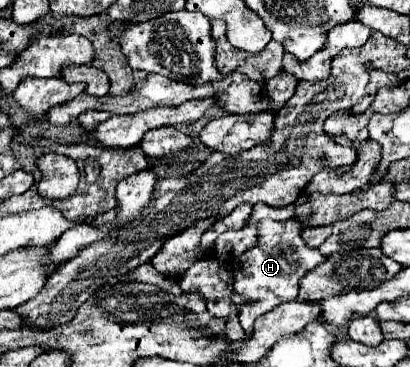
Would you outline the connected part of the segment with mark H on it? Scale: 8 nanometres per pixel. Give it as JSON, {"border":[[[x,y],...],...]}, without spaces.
{"border":[[[263,219],[263,223],[259,223],[259,243],[241,255],[233,271],[235,293],[245,299],[245,303],[241,305],[241,313],[239,313],[239,321],[245,333],[251,335],[255,319],[271,311],[271,307],[283,301],[297,299],[299,279],[311,269],[315,269],[317,265],[321,265],[323,261],[325,257],[317,249],[311,249],[303,243],[301,227],[299,223],[295,223],[295,219],[287,219],[287,221]]]}

